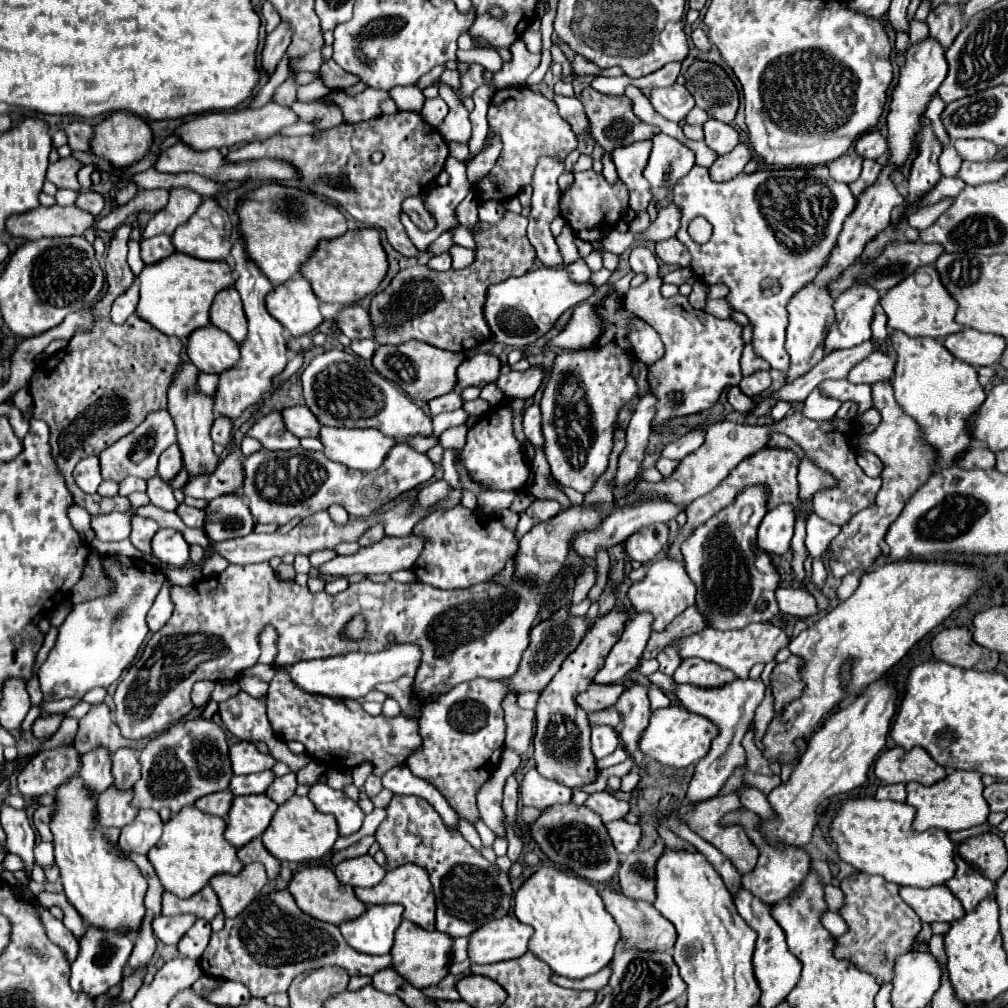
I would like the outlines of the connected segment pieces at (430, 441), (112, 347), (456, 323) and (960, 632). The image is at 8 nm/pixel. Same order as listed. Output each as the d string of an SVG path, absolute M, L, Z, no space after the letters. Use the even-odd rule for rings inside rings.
M409 437L409 443L411 443L413 447L417 447L417 451L427 453L431 447L439 445L439 439L437 439L437 437Z
M121 225L111 237L105 257L107 295L93 305L93 309L97 309L97 325L93 325L93 329L77 329L65 351L61 349L53 357L39 361L35 375L29 381L29 393L35 403L33 417L43 419L49 425L49 445L55 463L65 475L75 503L85 507L93 517L111 513L113 509L129 515L133 513L127 497L119 495L117 502L117 498L93 497L83 493L73 479L73 467L81 459L99 455L105 447L131 433L147 413L167 407L169 381L173 379L173 373L177 373L177 365L181 365L181 339L159 333L137 315L131 315L127 325L113 325L113 321L109 321L107 303L113 303L113 299L119 297L135 279L127 265L129 233L131 225Z
M505 211L503 219L499 223L483 223L479 221L475 231L475 261L459 271L449 269L447 273L443 273L441 277L427 277L427 281L409 281L409 267L399 271L391 283L383 289L377 291L377 295L371 299L369 305L369 315L375 323L375 331L377 337L375 341L379 345L399 345L411 339L429 343L437 349L445 349L445 351L467 351L473 349L481 343L485 343L491 337L489 327L485 325L483 319L483 303L485 303L485 291L489 285L505 281L507 277L519 277L523 273L527 273L535 261L535 249L527 239L527 217L513 213L513 211ZM497 227L507 227L507 237L503 233L499 233Z
M965 627L945 629L935 635L931 641L931 651L937 661L975 671L993 671L999 663L999 653L977 645L971 631Z

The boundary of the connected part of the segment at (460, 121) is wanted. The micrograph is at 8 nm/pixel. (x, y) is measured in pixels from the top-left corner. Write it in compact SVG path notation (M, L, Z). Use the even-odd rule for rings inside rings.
M443 83L439 85L439 95L449 103L449 115L439 125L441 137L447 143L457 141L457 143L469 145L469 139L471 139L471 121L469 121L467 109L459 103L459 99L453 95L453 91L447 85L443 85Z

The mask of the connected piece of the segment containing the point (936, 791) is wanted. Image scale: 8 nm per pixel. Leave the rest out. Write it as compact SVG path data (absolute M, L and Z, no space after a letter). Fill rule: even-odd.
M953 771L945 779L937 781L935 785L919 785L909 783L907 785L907 803L917 809L915 829L925 831L931 827L945 829L947 833L971 829L975 825L983 825L989 817L989 805L983 797L983 783L981 773L977 771Z

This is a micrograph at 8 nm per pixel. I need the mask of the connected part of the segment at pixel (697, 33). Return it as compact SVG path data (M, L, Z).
M695 29L695 31L691 33L691 39L693 39L695 47L697 47L699 51L703 51L703 53L709 53L709 51L713 49L713 45L711 45L711 41L707 39L707 35L705 35L703 29Z

